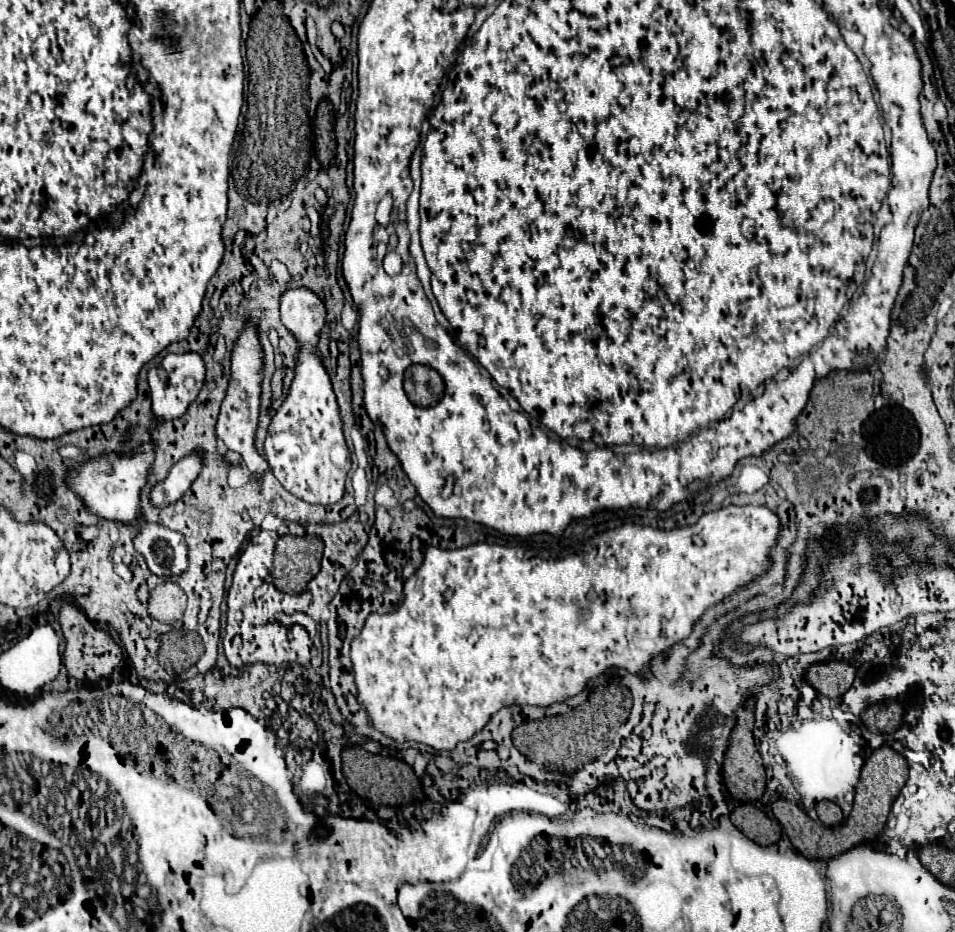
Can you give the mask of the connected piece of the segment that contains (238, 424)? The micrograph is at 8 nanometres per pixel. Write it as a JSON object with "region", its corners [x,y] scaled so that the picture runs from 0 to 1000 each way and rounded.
{"region":[[[261,344],[254,353],[254,357],[250,359],[246,374],[244,374],[244,383],[242,383],[242,409],[240,409],[240,417],[238,417],[238,426],[231,435],[231,443],[225,456],[225,465],[227,471],[231,471],[236,475],[238,482],[250,484],[257,501],[263,508],[263,514],[271,516],[275,512],[275,508],[282,505],[282,499],[277,495],[277,490],[273,490],[267,484],[265,471],[267,471],[267,460],[269,460],[269,450],[271,450],[271,424],[273,424],[273,370],[271,370],[271,362],[269,362],[269,353],[265,349],[265,344]]]}

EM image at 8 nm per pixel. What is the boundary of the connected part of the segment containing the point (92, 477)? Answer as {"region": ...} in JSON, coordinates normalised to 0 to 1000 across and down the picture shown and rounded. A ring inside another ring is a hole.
{"region":[[[160,475],[148,480],[146,488],[141,490],[125,490],[123,486],[108,488],[104,492],[91,495],[87,501],[76,505],[72,514],[72,523],[83,533],[87,533],[91,546],[99,550],[102,555],[137,561],[143,553],[146,527],[152,520],[152,512],[154,512],[158,497],[160,497]]]}

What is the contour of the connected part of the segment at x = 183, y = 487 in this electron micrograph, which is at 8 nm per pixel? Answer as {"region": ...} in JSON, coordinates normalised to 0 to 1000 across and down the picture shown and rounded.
{"region":[[[204,484],[202,488],[192,490],[175,510],[173,516],[160,520],[158,529],[156,529],[156,538],[162,544],[177,544],[183,538],[187,538],[192,533],[192,529],[200,523],[200,518],[206,514],[208,505],[213,499],[213,490],[208,484]]]}

